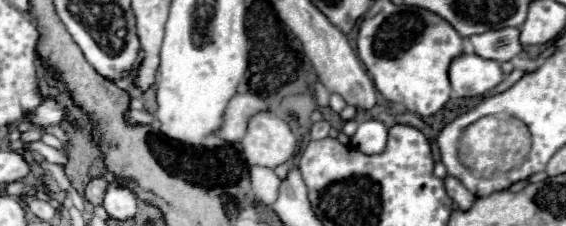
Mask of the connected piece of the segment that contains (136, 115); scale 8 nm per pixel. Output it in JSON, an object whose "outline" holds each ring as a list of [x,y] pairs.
{"outline":[[[128,110],[126,120],[130,124],[152,124],[154,122],[154,116],[148,114],[146,110]]]}

